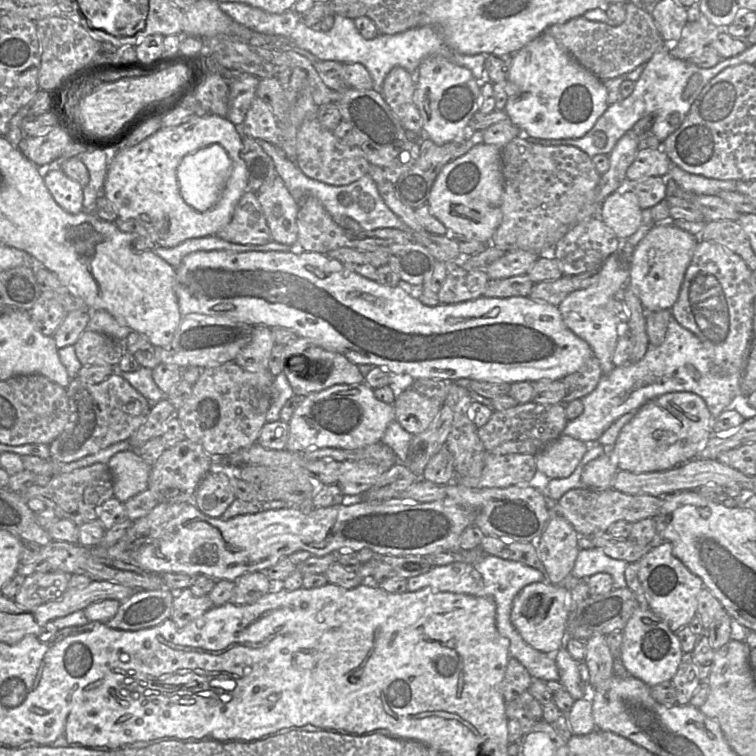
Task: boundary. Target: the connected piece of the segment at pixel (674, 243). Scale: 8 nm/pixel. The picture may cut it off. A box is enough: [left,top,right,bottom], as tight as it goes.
[627,218,698,312]

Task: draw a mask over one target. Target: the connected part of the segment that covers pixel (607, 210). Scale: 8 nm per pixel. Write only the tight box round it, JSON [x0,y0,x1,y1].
[599,187,642,240]

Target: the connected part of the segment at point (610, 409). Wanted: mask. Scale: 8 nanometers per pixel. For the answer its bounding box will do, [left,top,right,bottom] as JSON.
[563,316,742,445]

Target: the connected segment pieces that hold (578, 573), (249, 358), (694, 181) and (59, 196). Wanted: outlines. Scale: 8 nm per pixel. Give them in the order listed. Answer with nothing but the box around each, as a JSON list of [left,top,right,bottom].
[[570,548,628,589],[233,325,274,372],[668,165,737,195],[44,166,83,214]]

